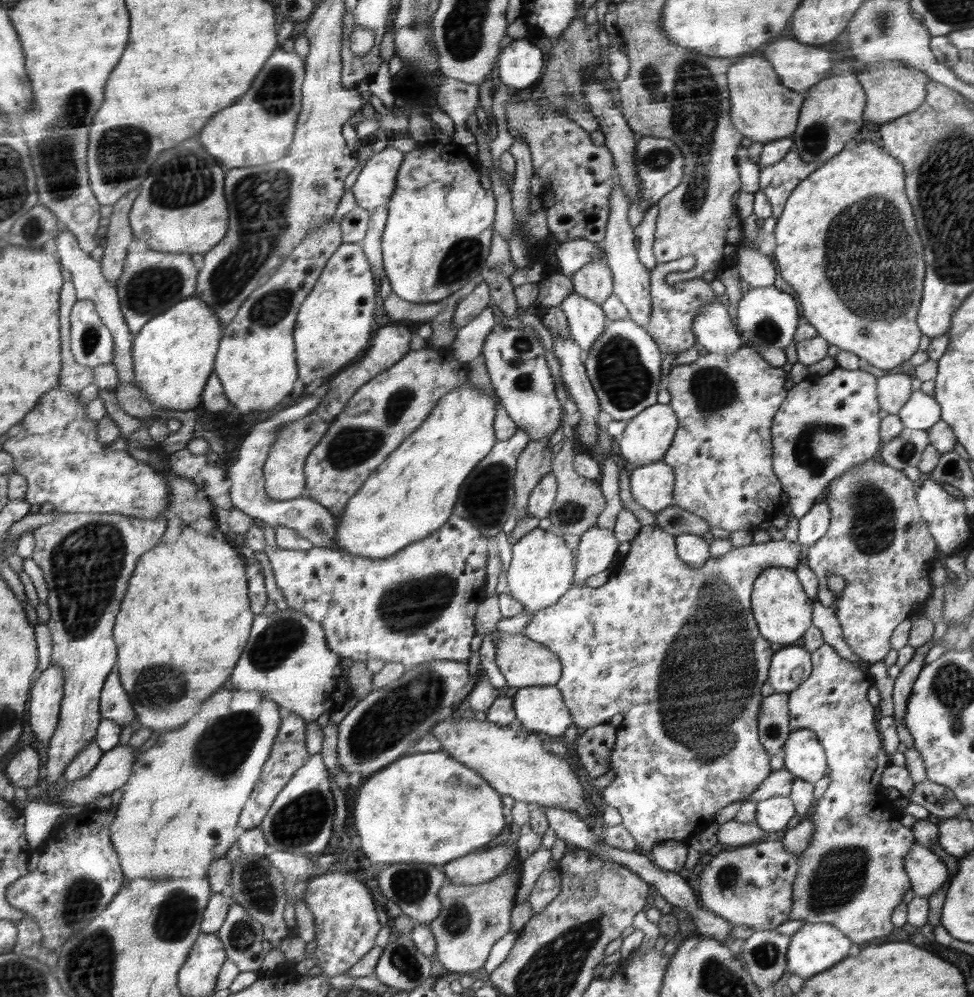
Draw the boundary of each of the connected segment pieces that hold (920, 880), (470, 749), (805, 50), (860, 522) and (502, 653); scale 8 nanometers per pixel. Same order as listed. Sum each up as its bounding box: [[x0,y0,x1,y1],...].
[[905,844,951,897],[432,718,590,822],[760,40,836,93],[808,459,936,663],[495,632,563,689]]

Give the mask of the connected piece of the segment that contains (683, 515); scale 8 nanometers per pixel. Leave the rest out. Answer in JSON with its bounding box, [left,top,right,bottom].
[655,504,710,538]

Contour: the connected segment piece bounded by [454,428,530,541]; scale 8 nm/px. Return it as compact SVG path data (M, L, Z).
M516 429L513 435L506 440L496 442L492 448L492 454L484 457L484 462L480 461L480 466L476 467L476 474L464 482L464 490L460 490L460 502L456 502L456 515L458 518L467 519L476 526L480 533L489 541L494 540L496 534L503 530L503 525L514 509L514 475L517 469L517 460L520 453L529 443L527 432Z

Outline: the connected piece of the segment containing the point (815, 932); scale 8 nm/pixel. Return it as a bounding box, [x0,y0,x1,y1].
[786,923,852,980]

